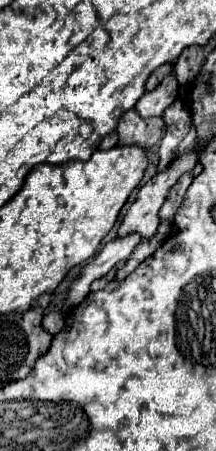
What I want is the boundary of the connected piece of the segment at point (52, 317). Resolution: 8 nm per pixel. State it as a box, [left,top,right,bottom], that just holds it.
[43,312,65,334]

